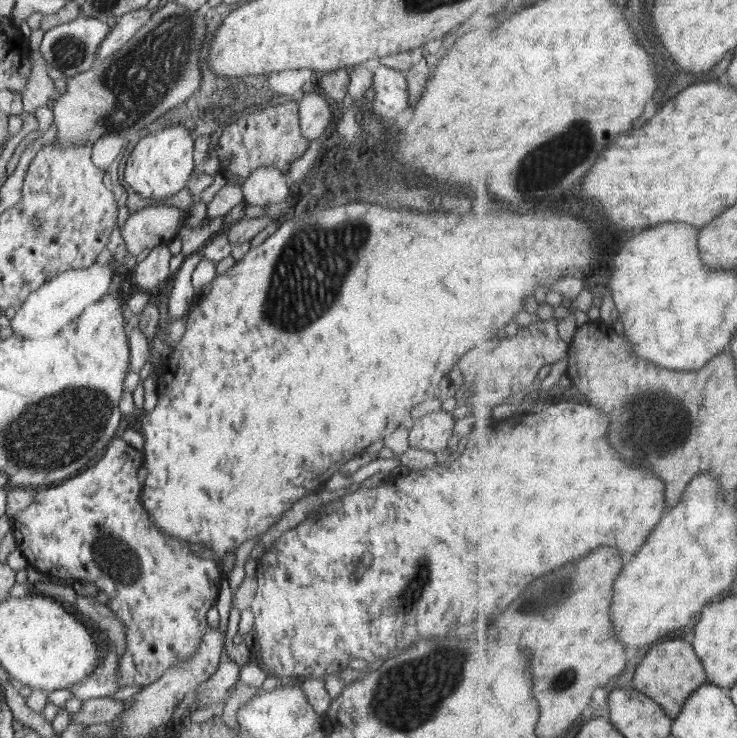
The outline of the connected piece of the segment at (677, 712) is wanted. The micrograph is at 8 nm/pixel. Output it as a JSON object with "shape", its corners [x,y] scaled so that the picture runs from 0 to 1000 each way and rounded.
{"shape":[[[900,867],[877,888],[859,925],[864,934],[901,955],[916,976],[924,970],[935,946],[953,930],[963,925],[962,908],[942,873],[931,867]]]}

